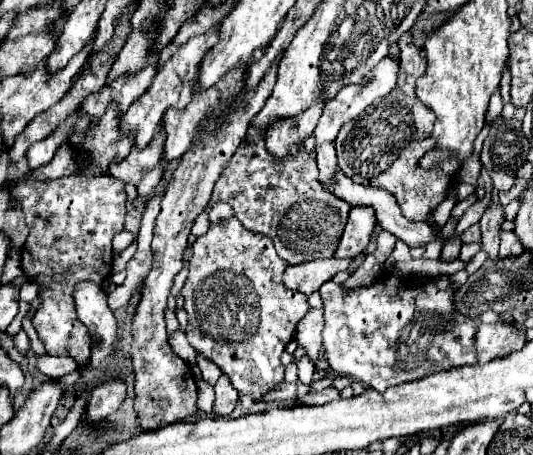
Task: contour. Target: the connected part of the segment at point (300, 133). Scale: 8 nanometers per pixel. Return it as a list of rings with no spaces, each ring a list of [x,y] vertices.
[[[318,100],[306,112],[302,112],[298,116],[272,122],[266,128],[266,148],[270,150],[270,154],[274,154],[276,158],[294,154],[300,140],[304,140],[306,136],[310,136],[314,132],[316,124],[320,120],[322,108],[324,108],[324,102]]]

